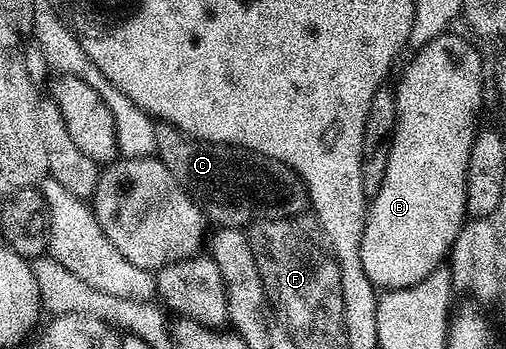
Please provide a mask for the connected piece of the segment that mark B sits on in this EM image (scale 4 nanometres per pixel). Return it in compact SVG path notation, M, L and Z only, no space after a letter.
M449 31L440 37L430 39L430 43L415 50L411 55L412 62L404 69L400 77L400 85L395 86L396 91L396 130L392 133L392 143L388 146L388 162L386 163L386 179L382 179L382 187L378 187L378 195L370 198L367 214L364 218L362 231L362 267L373 285L381 290L394 290L410 287L420 283L432 271L442 265L449 256L452 245L456 242L460 229L466 223L466 167L470 163L470 147L474 143L478 132L476 120L480 117L480 104L484 101L484 65L480 62L480 53L471 45L471 40L463 41L456 31Z

